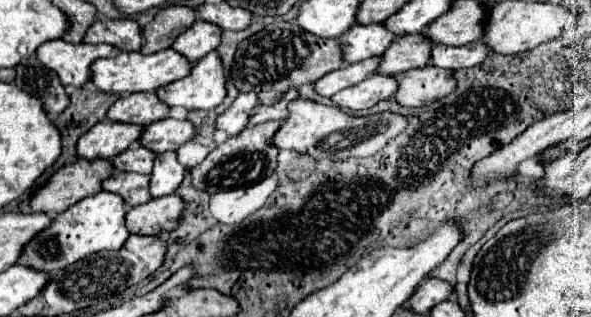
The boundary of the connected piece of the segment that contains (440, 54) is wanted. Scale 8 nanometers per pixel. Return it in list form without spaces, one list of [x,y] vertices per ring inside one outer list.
[[[474,41],[462,47],[450,47],[450,45],[438,45],[432,49],[430,63],[444,69],[462,69],[462,67],[474,67],[478,63],[484,63],[484,59],[490,55],[488,47],[484,47],[482,41]]]

